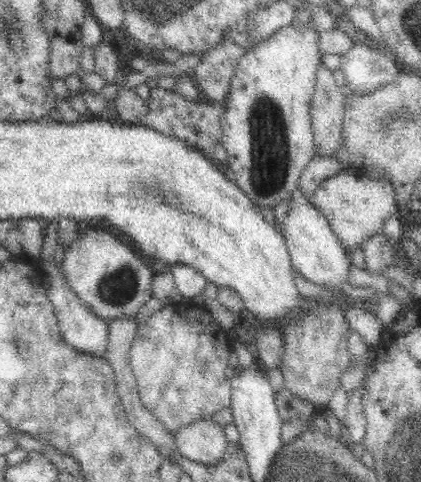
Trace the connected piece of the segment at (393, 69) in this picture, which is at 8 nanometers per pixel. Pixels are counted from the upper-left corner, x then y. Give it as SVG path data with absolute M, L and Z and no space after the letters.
M360 41L340 58L340 69L345 73L345 86L357 95L373 93L377 87L393 83L402 70L383 47L372 49Z

